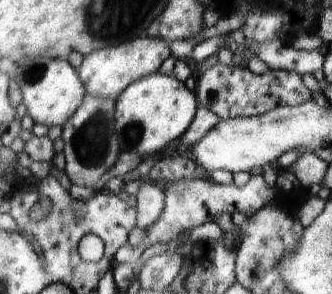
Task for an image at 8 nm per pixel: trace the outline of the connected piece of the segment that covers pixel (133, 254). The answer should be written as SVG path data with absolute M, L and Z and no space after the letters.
M262 174L256 176L251 175L251 178L246 185L237 187L235 184L223 185L215 182L213 179L199 179L199 178L183 178L172 182L161 182L157 184L164 193L164 210L162 217L159 218L148 230L148 243L133 247L127 243L120 247L114 255L113 268L120 265L130 265L134 267L141 259L141 254L147 247L155 243L171 244L180 233L189 233L195 227L203 225L204 223L213 222L215 215L219 213L229 213L233 215L235 211L241 211L248 217L262 210L263 207L273 204L285 213L290 211L297 211L303 201L305 201L305 189L293 189L293 191L284 192L277 187L271 188L267 185L266 180Z

